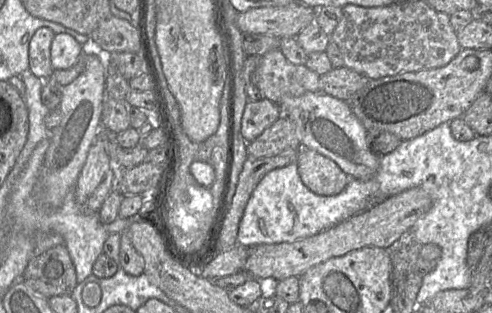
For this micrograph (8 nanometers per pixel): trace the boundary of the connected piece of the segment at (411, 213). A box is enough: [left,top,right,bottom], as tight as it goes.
[245,186,431,283]

